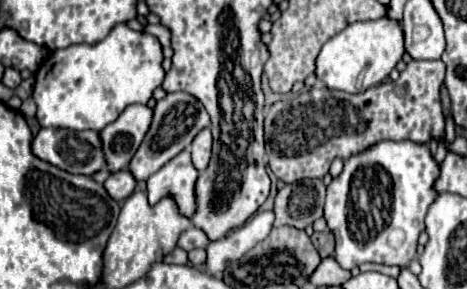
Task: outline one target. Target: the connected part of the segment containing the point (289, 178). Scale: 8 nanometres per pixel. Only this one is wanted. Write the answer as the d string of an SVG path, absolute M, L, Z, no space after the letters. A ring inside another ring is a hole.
M412 59L408 67L400 73L398 81L380 83L364 93L352 95L344 91L330 91L326 87L314 87L288 101L278 101L268 109L264 119L268 165L272 167L274 175L284 183L296 183L302 179L324 177L334 157L348 159L352 153L358 153L384 139L392 139L392 141L412 139L416 143L428 143L432 137L440 139L444 137L444 115L440 105L442 81L444 81L444 63L440 59L438 61Z

